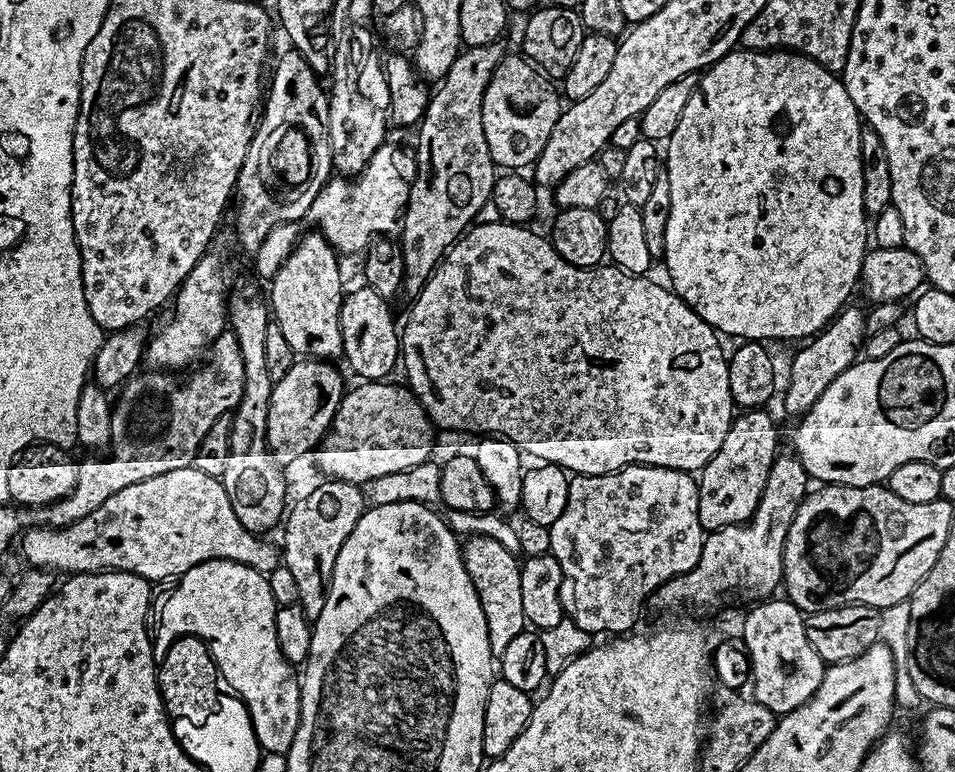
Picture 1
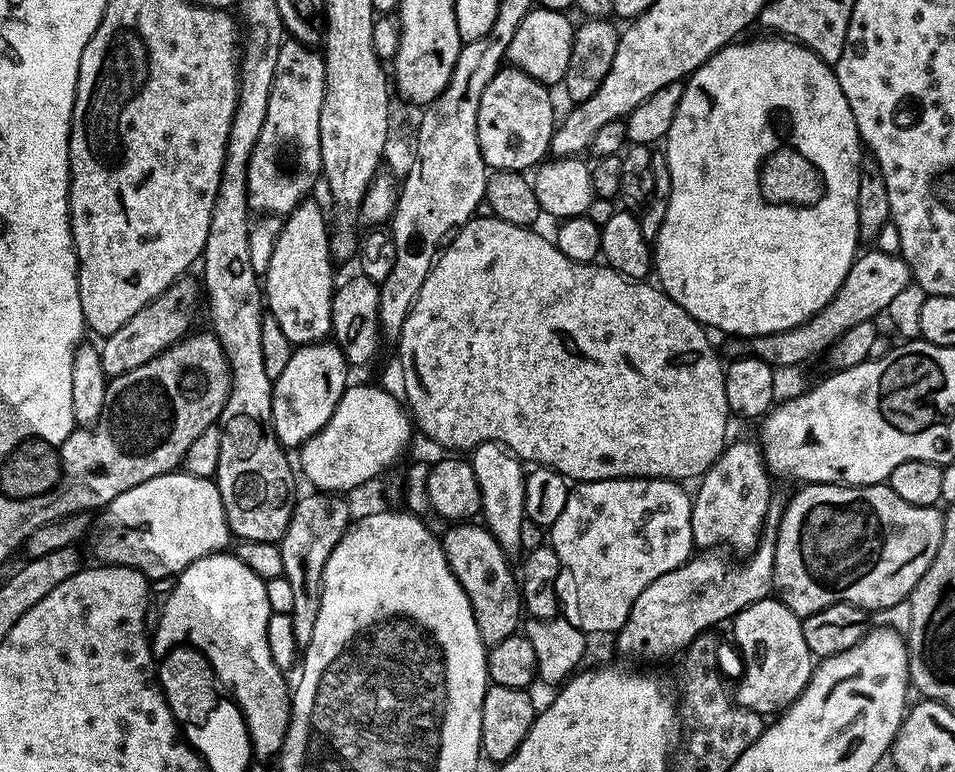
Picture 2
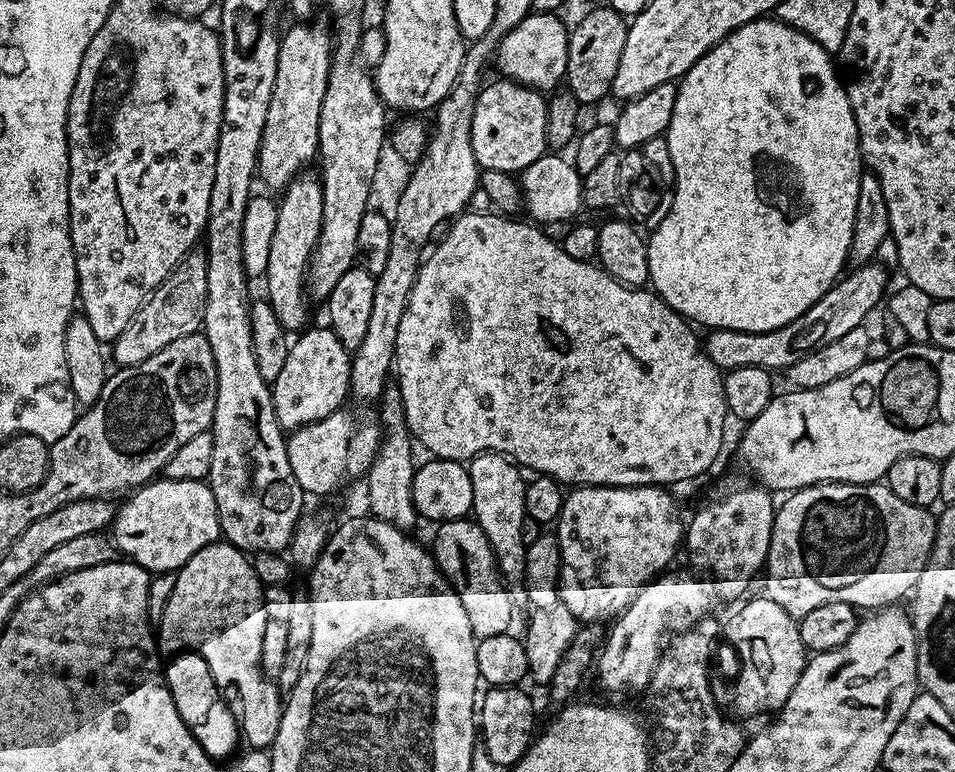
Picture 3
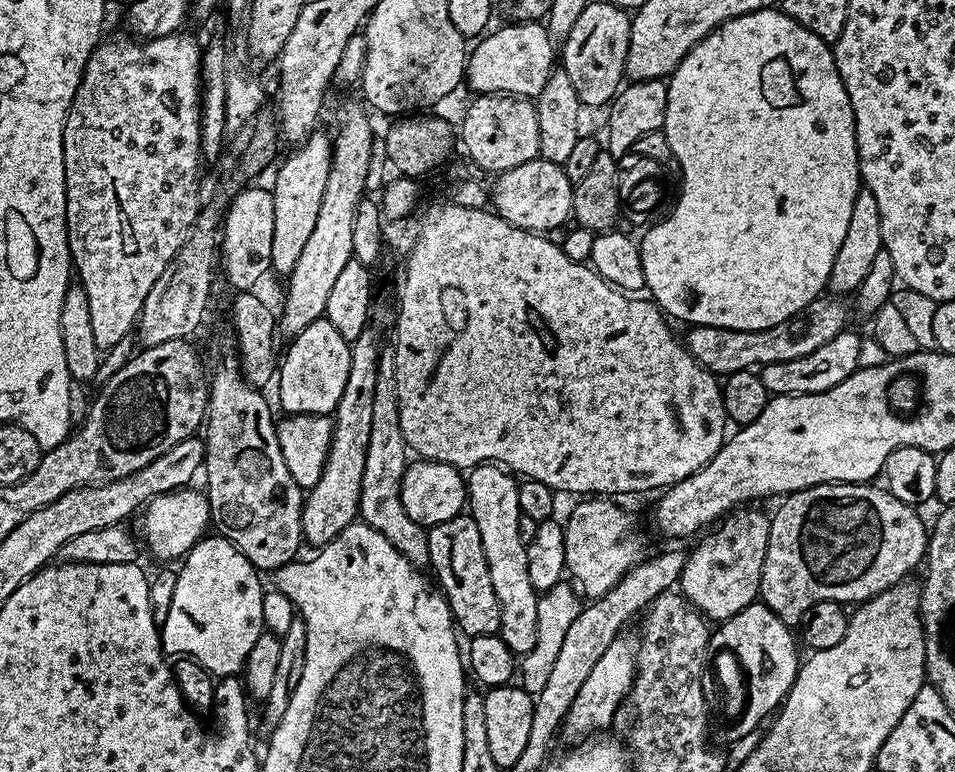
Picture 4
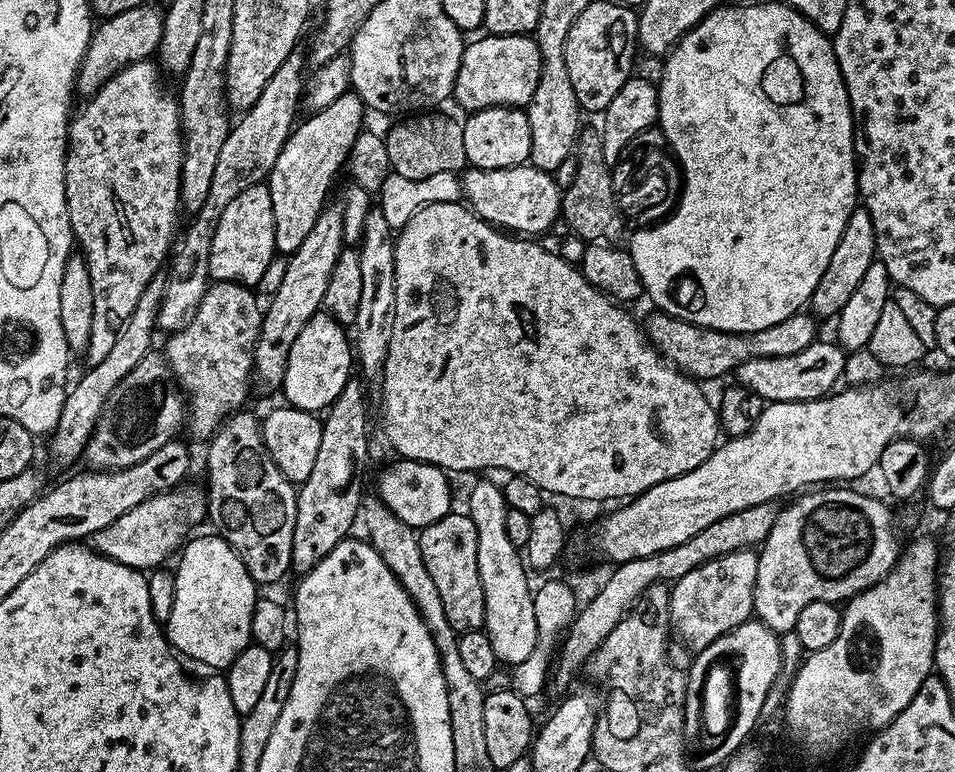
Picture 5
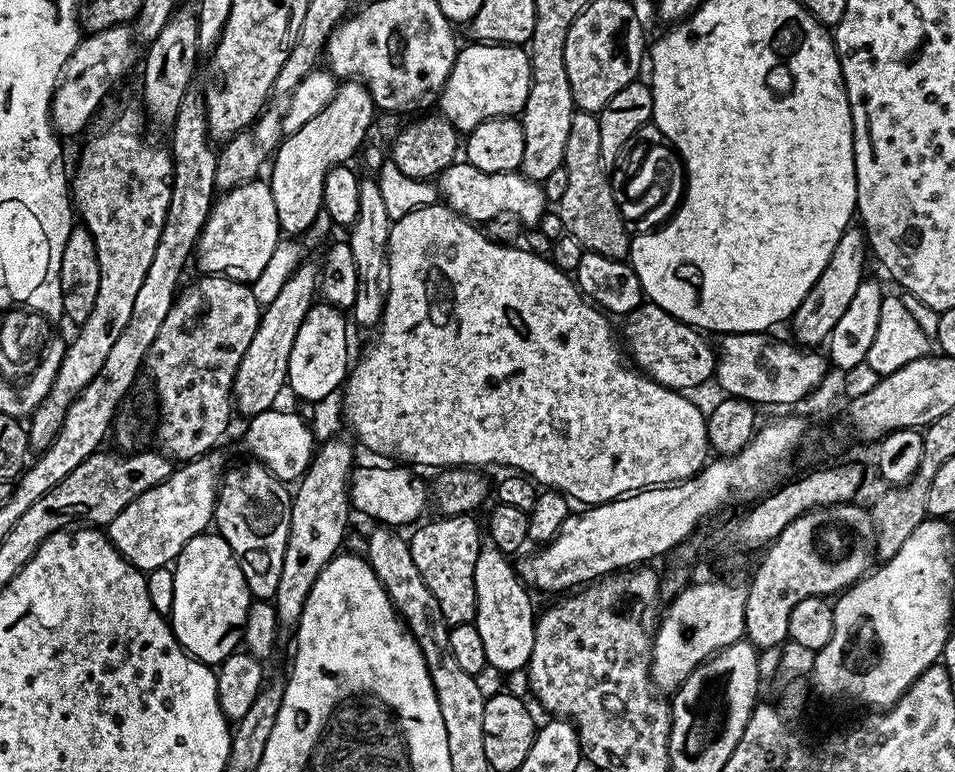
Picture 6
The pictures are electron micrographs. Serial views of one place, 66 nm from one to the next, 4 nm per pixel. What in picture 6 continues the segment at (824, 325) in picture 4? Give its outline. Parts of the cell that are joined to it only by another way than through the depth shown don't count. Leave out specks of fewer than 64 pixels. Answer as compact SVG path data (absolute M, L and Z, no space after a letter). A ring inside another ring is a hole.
M645 302L629 312L626 323L628 325L624 328L624 336L622 332L622 340L627 355L645 376L658 381L662 386L677 390L696 388L715 377L718 352L715 347L712 349L712 344L708 341L711 339L701 329L674 318L662 310L662 306L651 302Z

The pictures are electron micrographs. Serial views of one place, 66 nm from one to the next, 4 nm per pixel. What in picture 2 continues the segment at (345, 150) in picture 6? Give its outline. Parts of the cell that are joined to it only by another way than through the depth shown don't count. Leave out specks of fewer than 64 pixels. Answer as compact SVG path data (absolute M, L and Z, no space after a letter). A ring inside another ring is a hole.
M306 198L283 217L270 266L262 273L262 295L267 315L278 322L282 334L286 334L294 346L319 344L332 336L332 267L330 224L328 228L323 210L312 198Z

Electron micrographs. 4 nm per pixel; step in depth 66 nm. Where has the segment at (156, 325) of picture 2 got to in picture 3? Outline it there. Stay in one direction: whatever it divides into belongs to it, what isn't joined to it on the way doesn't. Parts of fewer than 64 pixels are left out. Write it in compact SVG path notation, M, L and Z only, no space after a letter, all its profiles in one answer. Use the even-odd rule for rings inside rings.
M193 250L183 256L170 270L170 274L165 278L152 295L137 312L134 318L130 318L130 326L118 334L116 340L111 341L110 356L121 368L138 366L138 362L146 362L146 358L158 354L158 350L163 350L165 346L170 346L170 342L178 342L178 338L186 338L190 334L201 331L204 326L204 311L206 310L206 270L208 269L208 254L204 250Z

